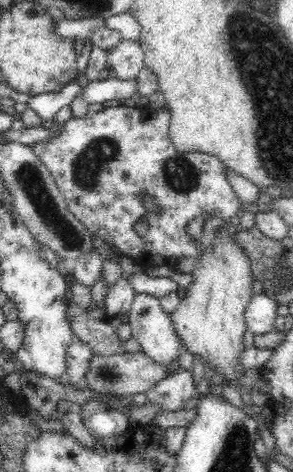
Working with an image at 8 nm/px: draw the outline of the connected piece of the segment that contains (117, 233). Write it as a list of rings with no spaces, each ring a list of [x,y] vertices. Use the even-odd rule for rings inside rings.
[[[139,102],[130,103],[127,105],[117,106],[117,107],[101,107],[102,111],[97,113],[88,113],[86,118],[74,118],[67,120],[65,125],[59,132],[59,135],[51,137],[49,141],[43,141],[38,143],[33,143],[31,148],[33,148],[33,153],[47,166],[47,169],[52,173],[55,183],[59,188],[59,191],[63,194],[65,198],[67,207],[69,211],[90,231],[93,237],[101,238],[102,241],[106,243],[109,249],[113,252],[117,252],[119,256],[129,258],[133,260],[135,265],[139,265],[145,269],[151,267],[163,267],[166,265],[169,268],[175,269],[176,264],[183,257],[190,257],[191,259],[197,259],[205,253],[205,246],[201,239],[193,238],[187,230],[187,226],[190,221],[193,221],[196,217],[209,215],[210,219],[212,217],[221,217],[228,225],[230,225],[229,219],[236,215],[237,211],[240,209],[240,201],[231,184],[228,182],[228,177],[226,176],[225,166],[217,160],[216,157],[207,155],[201,152],[183,152],[178,153],[174,148],[173,142],[168,137],[168,129],[170,128],[170,113],[167,107],[153,109],[145,104]],[[147,196],[153,198],[153,204],[155,204],[155,211],[150,211],[142,205],[142,197]],[[143,215],[148,217],[150,228],[149,233],[145,237],[137,237],[137,233],[133,230],[133,223]]]

